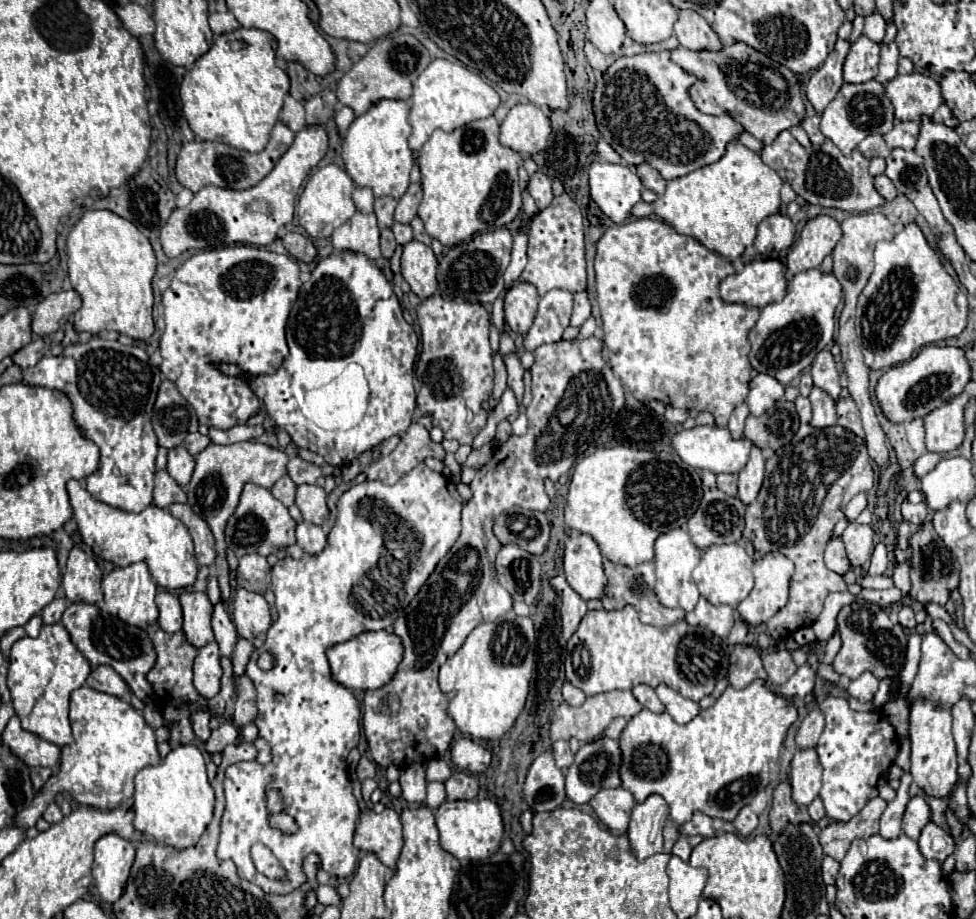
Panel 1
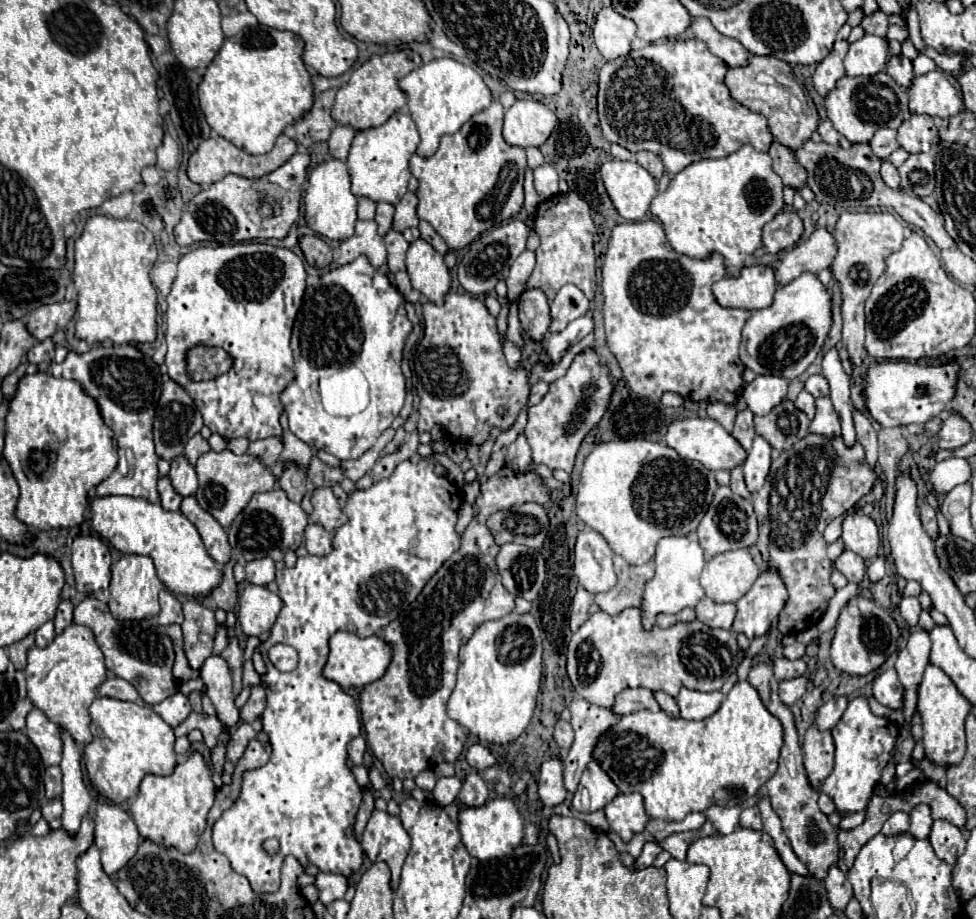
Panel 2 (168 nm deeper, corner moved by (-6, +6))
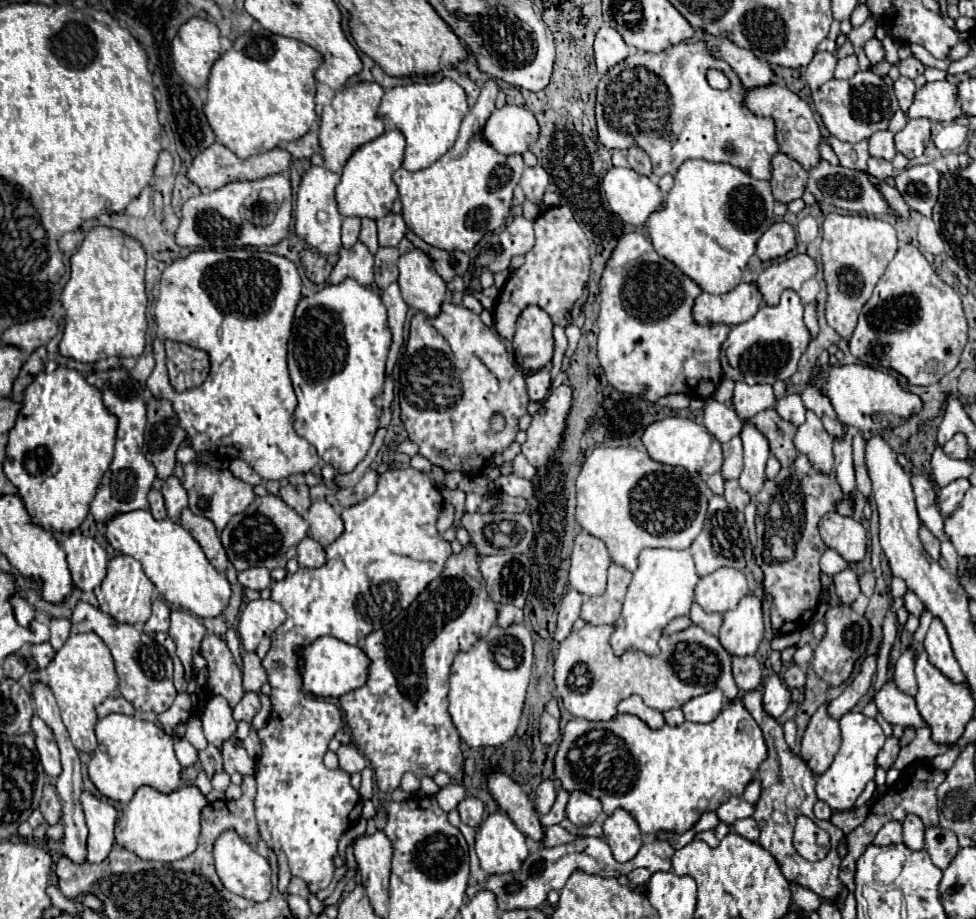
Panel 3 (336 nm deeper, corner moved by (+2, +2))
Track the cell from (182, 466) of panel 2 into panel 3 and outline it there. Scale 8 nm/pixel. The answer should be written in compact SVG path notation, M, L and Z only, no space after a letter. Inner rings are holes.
M174 475L168 477L168 481L164 481L164 485L162 485L162 495L164 495L168 519L178 521L182 509L188 507L188 493L186 493L182 481L176 479Z

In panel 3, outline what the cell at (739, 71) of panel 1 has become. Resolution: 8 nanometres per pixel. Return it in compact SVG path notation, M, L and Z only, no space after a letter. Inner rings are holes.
M776 83L776 85L768 85L768 87L760 87L760 89L748 89L744 103L748 105L748 109L752 113L756 113L760 117L774 117L774 121L776 121L776 141L778 141L782 153L796 159L804 169L812 169L820 163L822 157L820 157L818 147L822 143L822 135L820 135L818 123L814 119L814 111L796 93L792 93L784 85Z

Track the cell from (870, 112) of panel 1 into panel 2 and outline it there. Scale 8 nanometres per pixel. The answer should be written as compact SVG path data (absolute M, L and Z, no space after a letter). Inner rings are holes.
M880 71L874 77L842 77L834 91L826 97L826 113L834 129L842 133L850 143L868 143L876 129L888 127L898 129L904 121L904 111L908 105L906 89L892 81L888 73Z

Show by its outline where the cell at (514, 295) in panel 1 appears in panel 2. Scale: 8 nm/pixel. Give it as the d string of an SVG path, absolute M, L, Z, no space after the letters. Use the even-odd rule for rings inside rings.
M526 289L518 299L522 329L534 341L542 341L550 325L550 307L542 289Z

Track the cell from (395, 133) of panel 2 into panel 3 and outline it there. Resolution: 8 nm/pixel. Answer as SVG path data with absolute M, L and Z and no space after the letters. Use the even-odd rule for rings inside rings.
M390 129L378 139L362 145L352 153L348 163L344 165L342 179L336 187L336 203L342 217L368 217L378 221L388 215L394 199L398 197L398 189L392 181L392 173L402 165L404 159L404 137L398 129Z

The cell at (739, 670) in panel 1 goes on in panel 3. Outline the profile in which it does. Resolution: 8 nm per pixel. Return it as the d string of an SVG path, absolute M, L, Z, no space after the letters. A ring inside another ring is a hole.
M756 689L756 691L746 693L742 703L748 709L748 713L754 717L758 727L762 729L762 735L764 735L764 741L766 741L766 747L768 747L768 757L758 767L758 777L762 781L762 797L760 797L760 801L756 805L756 813L754 813L754 821L760 827L760 841L758 843L774 855L774 859L780 865L780 871L784 873L784 877L790 883L796 883L800 887L806 887L806 889L814 891L816 895L820 895L822 901L834 901L836 903L840 893L842 893L842 883L838 879L838 867L840 867L842 857L838 855L838 845L844 839L844 833L838 827L834 827L830 821L820 821L820 819L814 817L812 807L818 801L818 797L816 797L816 777L806 767L806 763L788 749L788 745L784 741L782 725L778 725L776 719L768 717L768 713L764 713L764 707L762 707L762 701L760 701L760 691ZM800 815L810 817L818 827L826 829L830 839L832 839L830 853L826 855L826 859L822 859L818 863L808 863L806 859L802 859L796 853L794 845L792 845L792 829L794 829L796 817L800 817Z

